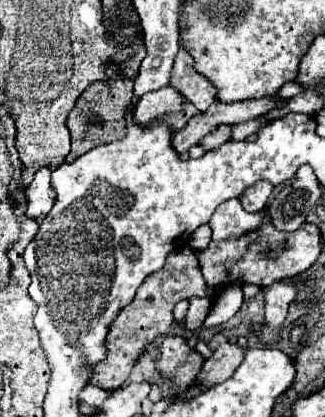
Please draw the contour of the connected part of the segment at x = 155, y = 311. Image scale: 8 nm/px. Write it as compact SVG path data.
M177 248L169 254L165 266L159 272L153 272L143 286L139 286L135 300L125 306L125 310L121 310L121 314L115 318L115 322L111 324L109 336L107 336L107 348L109 354L107 358L95 366L93 376L91 376L91 384L101 386L105 390L117 390L125 384L131 368L135 366L137 358L145 352L145 346L149 342L157 342L159 338L163 338L169 330L169 326L173 324L173 308L177 302L185 300L185 298L193 298L193 296L211 296L213 292L205 286L205 280L201 276L201 268L199 268L199 258L197 254L189 248Z

